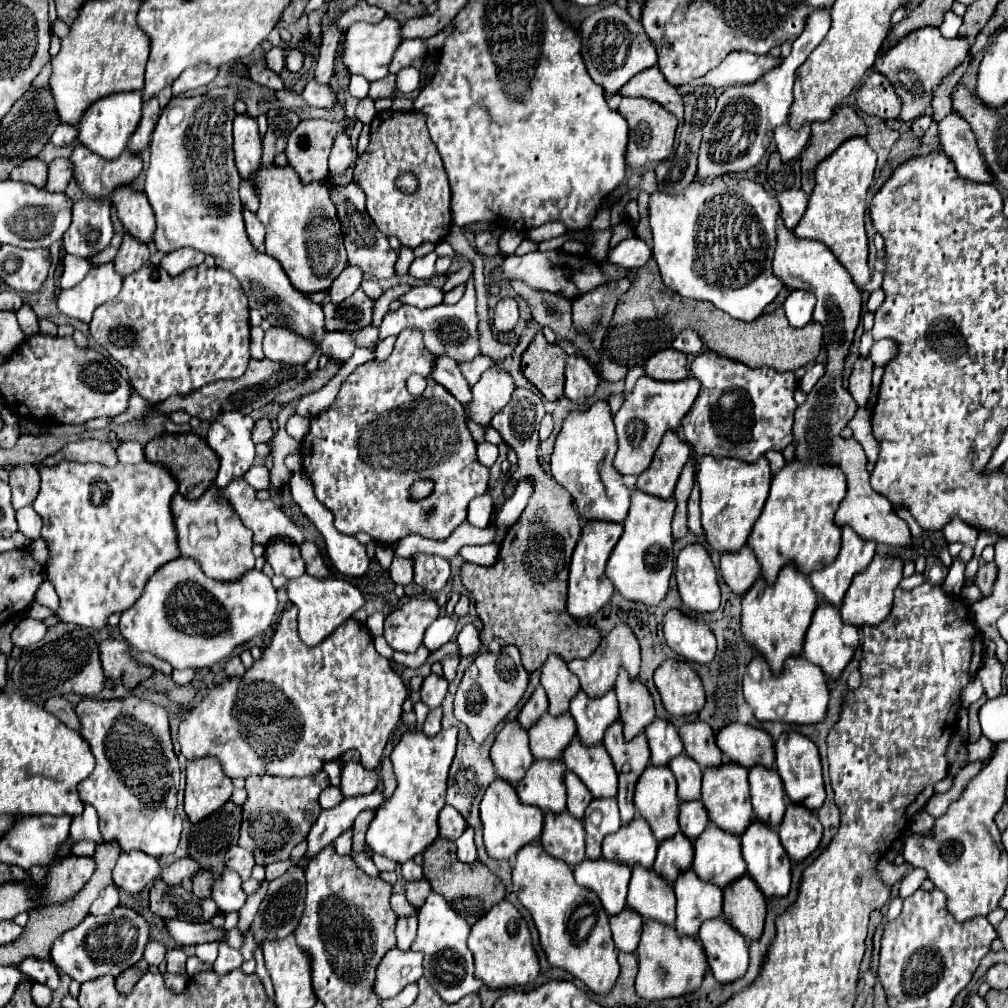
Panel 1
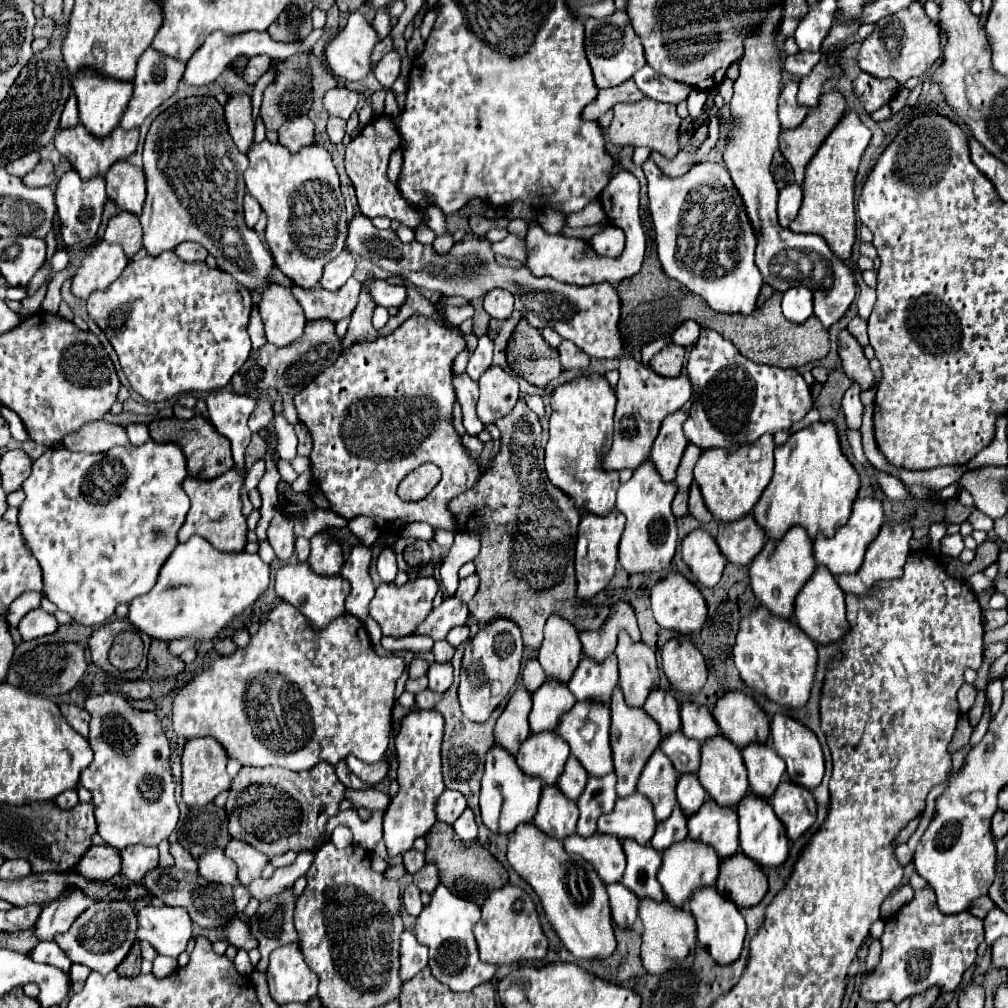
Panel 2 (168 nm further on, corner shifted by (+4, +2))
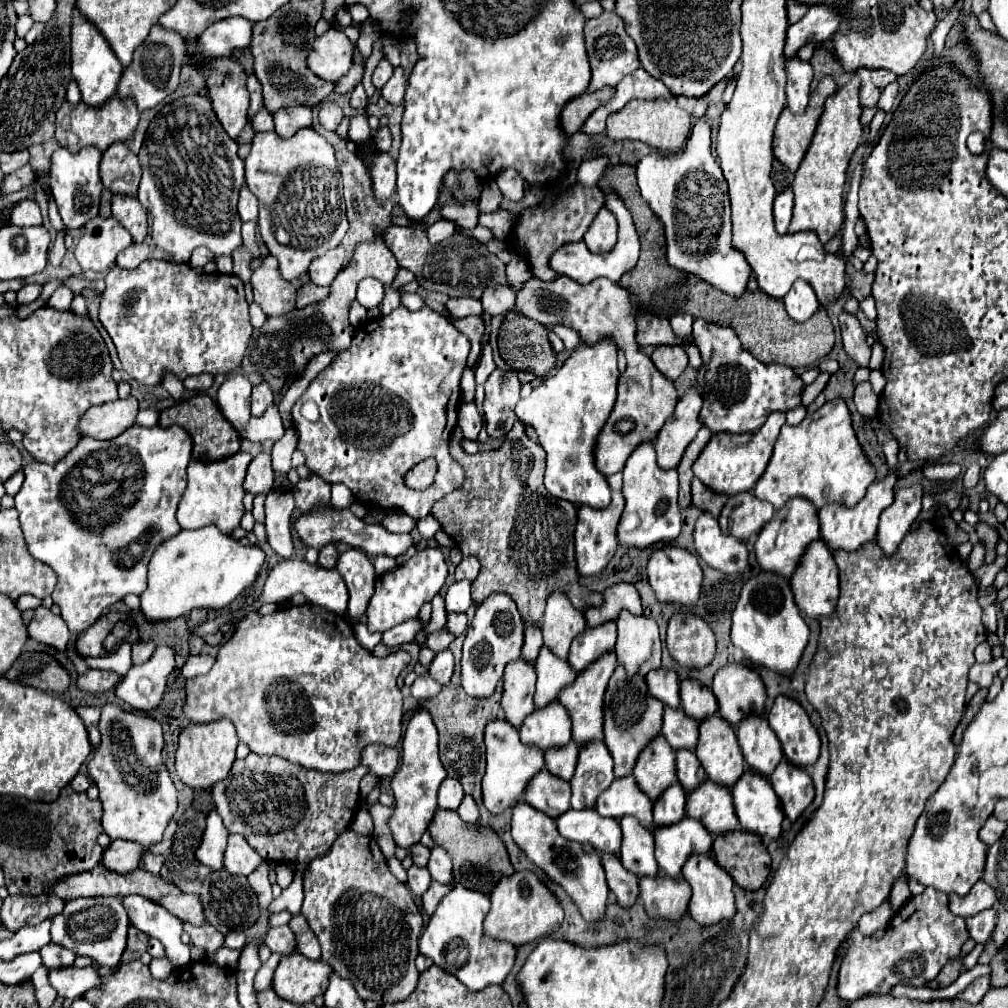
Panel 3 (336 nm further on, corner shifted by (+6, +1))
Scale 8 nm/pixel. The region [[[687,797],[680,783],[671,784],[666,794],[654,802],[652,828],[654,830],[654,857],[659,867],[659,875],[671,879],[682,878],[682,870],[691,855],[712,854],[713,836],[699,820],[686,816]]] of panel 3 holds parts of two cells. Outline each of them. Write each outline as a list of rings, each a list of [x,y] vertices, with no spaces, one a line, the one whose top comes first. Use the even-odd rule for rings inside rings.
[[[680,783],[671,784],[666,794],[654,802],[652,828],[668,827],[686,817],[687,797]]]
[[[687,816],[668,827],[654,828],[654,857],[659,875],[682,878],[682,870],[691,855],[712,854],[713,836],[699,820]]]

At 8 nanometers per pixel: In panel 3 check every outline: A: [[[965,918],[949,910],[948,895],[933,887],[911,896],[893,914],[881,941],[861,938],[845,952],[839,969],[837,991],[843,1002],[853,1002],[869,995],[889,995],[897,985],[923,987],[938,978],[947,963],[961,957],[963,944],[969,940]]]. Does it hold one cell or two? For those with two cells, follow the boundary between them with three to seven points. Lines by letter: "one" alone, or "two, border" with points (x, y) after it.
A: one

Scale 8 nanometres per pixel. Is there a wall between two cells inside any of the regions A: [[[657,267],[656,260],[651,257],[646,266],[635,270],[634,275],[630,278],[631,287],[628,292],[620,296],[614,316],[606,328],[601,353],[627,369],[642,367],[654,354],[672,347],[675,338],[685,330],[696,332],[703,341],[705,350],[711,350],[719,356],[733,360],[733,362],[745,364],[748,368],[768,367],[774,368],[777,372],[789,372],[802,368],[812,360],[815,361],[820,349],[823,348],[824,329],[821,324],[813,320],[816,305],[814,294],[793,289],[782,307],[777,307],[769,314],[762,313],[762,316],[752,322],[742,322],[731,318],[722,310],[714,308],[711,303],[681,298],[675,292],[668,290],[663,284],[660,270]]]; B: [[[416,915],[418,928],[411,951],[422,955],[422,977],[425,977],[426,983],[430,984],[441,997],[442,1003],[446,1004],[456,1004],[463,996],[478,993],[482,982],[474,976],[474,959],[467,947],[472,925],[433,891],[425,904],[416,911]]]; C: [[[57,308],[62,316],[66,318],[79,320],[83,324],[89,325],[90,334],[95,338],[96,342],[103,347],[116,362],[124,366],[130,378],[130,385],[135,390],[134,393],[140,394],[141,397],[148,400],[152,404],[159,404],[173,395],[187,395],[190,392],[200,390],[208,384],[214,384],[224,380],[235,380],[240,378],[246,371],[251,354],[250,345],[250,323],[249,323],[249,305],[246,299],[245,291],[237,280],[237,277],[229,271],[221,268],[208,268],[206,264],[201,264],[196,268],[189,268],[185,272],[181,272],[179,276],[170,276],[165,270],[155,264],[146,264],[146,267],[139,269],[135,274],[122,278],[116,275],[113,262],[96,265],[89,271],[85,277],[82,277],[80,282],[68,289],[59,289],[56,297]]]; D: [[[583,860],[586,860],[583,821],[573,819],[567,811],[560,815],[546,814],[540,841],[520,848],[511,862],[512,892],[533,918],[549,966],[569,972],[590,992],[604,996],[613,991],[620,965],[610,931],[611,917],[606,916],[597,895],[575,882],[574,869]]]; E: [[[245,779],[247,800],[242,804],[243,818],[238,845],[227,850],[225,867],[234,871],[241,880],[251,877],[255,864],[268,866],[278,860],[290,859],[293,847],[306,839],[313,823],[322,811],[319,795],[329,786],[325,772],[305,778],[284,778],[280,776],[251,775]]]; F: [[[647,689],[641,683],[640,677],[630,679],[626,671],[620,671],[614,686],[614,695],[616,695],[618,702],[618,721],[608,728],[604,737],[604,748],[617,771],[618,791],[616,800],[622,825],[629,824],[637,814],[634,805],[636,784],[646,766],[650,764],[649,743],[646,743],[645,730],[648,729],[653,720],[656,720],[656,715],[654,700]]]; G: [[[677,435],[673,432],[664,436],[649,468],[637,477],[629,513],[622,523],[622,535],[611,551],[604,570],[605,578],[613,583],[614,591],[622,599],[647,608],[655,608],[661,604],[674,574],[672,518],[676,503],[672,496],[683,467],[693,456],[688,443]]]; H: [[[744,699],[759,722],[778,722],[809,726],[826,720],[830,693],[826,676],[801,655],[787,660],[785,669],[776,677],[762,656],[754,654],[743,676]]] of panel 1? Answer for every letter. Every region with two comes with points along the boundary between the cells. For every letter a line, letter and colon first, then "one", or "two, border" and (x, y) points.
A: two, border (782, 307), (785, 319), (794, 327), (800, 327), (813, 320)
B: one
C: two, border (124, 278), (116, 297), (109, 302), (102, 303), (94, 311), (88, 324)
D: two, border (539, 841), (547, 854), (574, 868)
E: two, border (238, 846), (248, 849), (253, 854), (255, 863)
F: two, border (619, 720), (622, 736), (626, 740), (630, 740), (641, 732), (644, 733)
G: two, border (634, 491), (645, 491), (663, 499), (671, 498)
H: one

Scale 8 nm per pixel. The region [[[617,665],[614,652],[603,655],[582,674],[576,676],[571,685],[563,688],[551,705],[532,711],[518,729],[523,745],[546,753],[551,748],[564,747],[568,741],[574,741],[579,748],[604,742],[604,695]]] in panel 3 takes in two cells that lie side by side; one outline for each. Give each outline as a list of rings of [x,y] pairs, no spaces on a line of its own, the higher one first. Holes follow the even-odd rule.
[[[614,652],[603,655],[590,667],[587,667],[582,674],[576,676],[573,683],[563,688],[557,696],[559,704],[566,707],[567,714],[569,714],[572,741],[579,748],[590,746],[592,743],[604,742],[604,695],[617,665]]]
[[[558,700],[548,707],[532,711],[518,730],[523,745],[538,748],[543,753],[551,748],[564,747],[572,741],[571,719],[566,707]]]

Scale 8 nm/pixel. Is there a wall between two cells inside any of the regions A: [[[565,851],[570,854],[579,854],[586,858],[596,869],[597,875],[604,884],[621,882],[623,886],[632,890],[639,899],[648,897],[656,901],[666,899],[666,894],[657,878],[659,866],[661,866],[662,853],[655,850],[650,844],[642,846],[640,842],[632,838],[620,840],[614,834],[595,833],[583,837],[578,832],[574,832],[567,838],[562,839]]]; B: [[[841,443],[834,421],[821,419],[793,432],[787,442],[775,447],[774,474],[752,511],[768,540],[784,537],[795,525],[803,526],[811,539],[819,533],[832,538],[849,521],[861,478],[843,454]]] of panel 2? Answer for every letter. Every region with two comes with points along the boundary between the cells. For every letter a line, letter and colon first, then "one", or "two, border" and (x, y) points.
A: two, border (622, 840), (621, 845), (625, 857), (625, 866), (620, 881)
B: one

